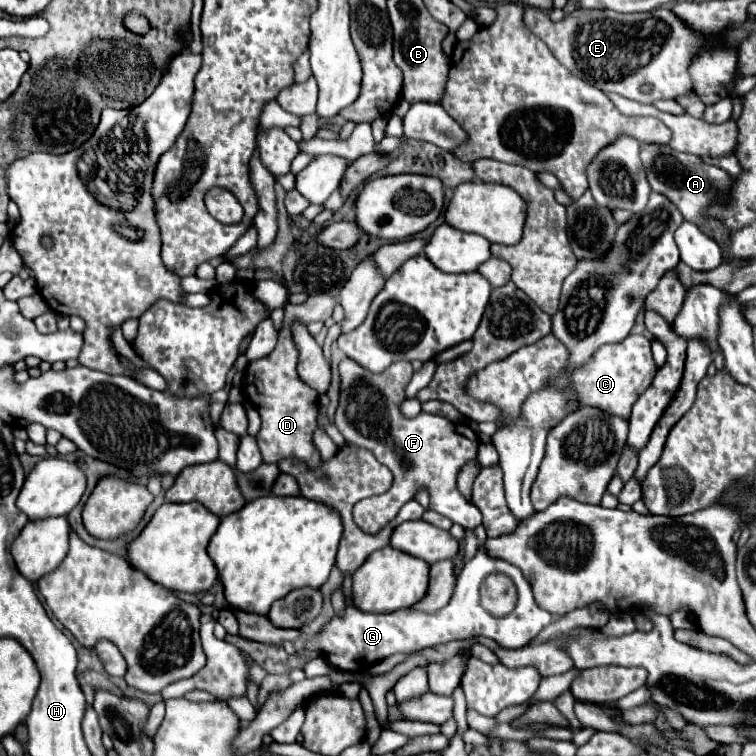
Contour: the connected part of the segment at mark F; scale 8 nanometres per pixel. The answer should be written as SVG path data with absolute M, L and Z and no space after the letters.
M350 358L340 362L342 390L334 424L346 442L372 450L376 460L388 466L394 474L394 484L388 492L364 498L354 506L354 520L362 530L374 534L386 526L408 500L414 498L420 486L424 486L430 492L430 508L434 512L450 518L466 530L472 530L482 524L482 514L458 492L456 476L468 460L476 460L480 444L478 434L468 424L454 424L442 416L426 412L420 412L416 418L404 418L398 406L406 398L404 388L410 382L412 372L410 362L394 362L384 374L372 374Z

